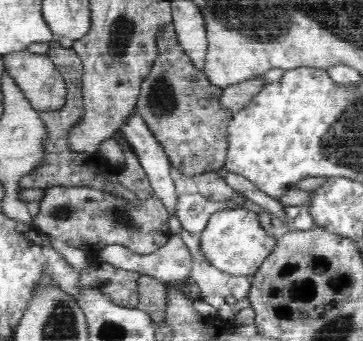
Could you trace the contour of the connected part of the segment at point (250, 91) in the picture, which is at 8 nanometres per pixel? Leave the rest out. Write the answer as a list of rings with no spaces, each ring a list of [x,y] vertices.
[[[265,74],[253,76],[252,79],[241,81],[241,83],[232,84],[231,87],[222,90],[222,94],[220,95],[221,106],[228,109],[232,115],[235,115],[235,113],[241,111],[247,103],[251,103],[251,99],[253,99],[265,85]]]

